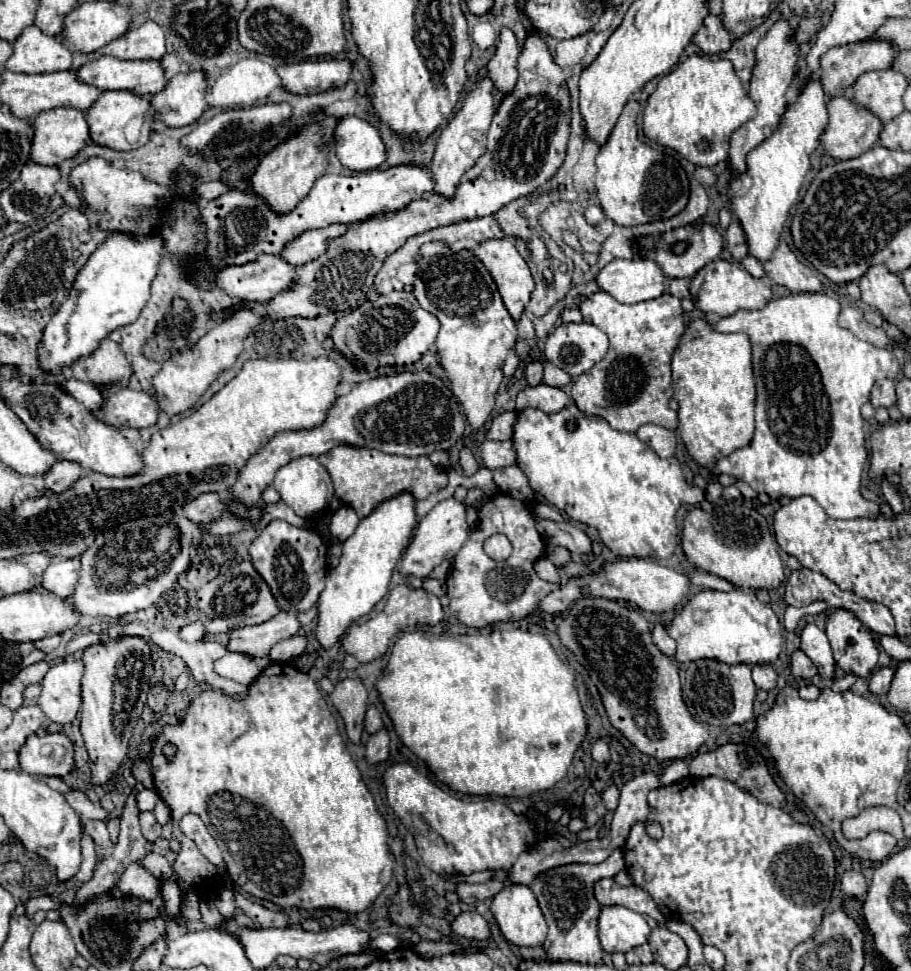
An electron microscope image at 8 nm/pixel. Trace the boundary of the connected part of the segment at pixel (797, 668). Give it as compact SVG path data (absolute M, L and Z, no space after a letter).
M796 649L792 655L790 655L790 669L792 669L792 675L794 677L800 677L800 679L812 679L818 669L816 665L808 659L808 655L800 649Z

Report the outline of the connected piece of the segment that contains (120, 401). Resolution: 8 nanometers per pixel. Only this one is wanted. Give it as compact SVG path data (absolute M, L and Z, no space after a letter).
M118 389L108 397L106 405L94 415L100 421L110 423L114 427L142 429L158 421L160 409L158 409L156 395L150 391Z

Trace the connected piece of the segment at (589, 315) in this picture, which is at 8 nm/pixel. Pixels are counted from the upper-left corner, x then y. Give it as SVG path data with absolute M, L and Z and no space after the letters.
M598 291L580 303L580 311L584 315L584 321L596 325L598 329L602 329L608 335L610 349L600 363L596 363L590 371L582 373L576 379L576 383L572 385L572 399L578 405L578 409L586 415L602 417L610 423L612 429L626 431L626 433L634 433L638 427L642 427L646 423L656 423L656 425L662 425L670 431L676 431L678 417L674 411L670 411L668 399L672 397L670 357L676 351L676 347L684 335L684 329L686 329L680 299L666 291L660 297L650 299L650 301L642 301L642 303L634 303L634 305L622 305L612 295Z

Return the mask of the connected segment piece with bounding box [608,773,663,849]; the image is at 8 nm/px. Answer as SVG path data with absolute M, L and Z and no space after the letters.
M642 773L622 787L620 803L618 803L612 819L612 831L608 835L614 849L622 847L626 843L630 827L636 821L646 823L647 833L653 839L662 837L661 826L648 821L650 809L648 809L648 801L646 801L646 795L650 793L650 789L658 789L658 787L660 787L660 779L656 773Z

